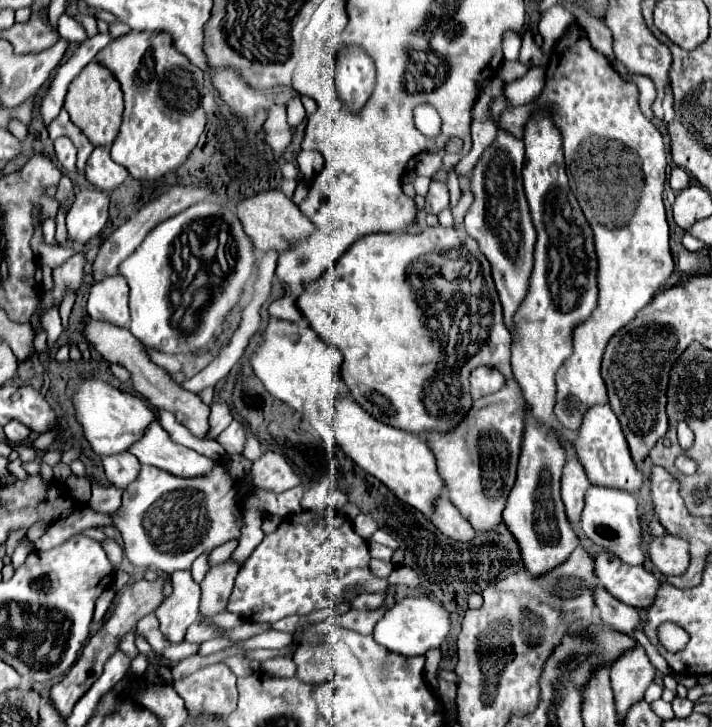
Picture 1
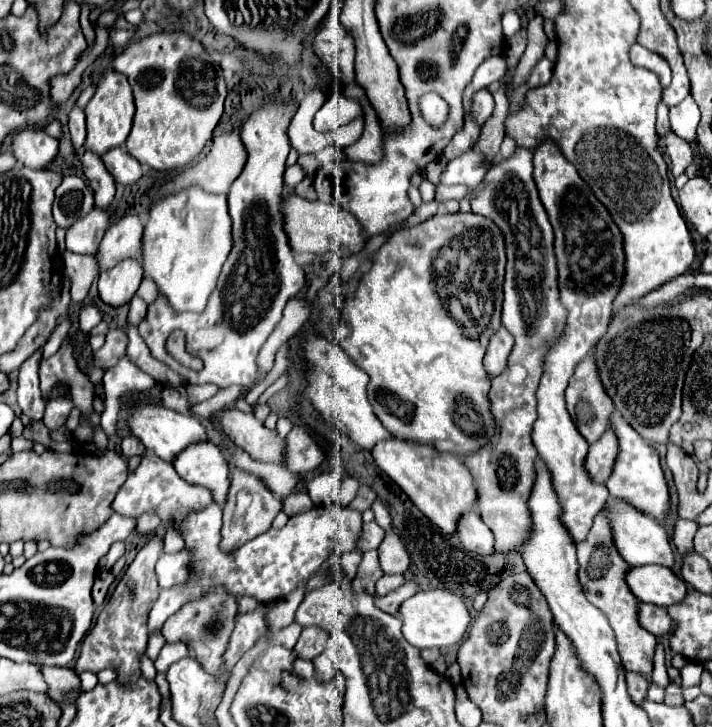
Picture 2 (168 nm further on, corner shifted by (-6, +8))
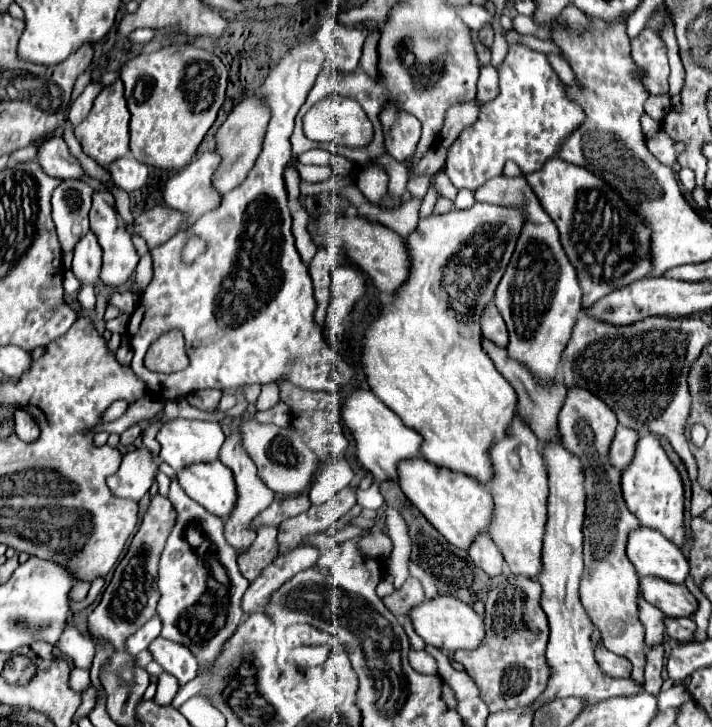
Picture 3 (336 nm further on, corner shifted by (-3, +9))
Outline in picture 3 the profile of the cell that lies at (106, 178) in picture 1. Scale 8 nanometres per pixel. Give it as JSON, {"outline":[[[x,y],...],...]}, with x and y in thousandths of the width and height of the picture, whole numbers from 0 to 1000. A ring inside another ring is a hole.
{"outline":[[[173,215],[170,220],[162,220],[159,226],[153,226],[150,234],[153,234],[159,250],[167,259],[173,259],[176,264],[187,264],[187,261],[198,259],[209,242],[209,231],[184,215]]]}

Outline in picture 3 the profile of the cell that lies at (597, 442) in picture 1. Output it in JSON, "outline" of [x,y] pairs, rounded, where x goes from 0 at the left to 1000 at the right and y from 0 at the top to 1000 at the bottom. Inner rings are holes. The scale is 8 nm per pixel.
{"outline":[[[900,597],[900,605],[895,605],[895,622],[872,652],[872,677],[881,699],[897,713],[903,724],[926,729],[931,737],[937,737],[937,743],[951,751],[962,746],[959,666],[951,644],[942,638],[917,597]]]}

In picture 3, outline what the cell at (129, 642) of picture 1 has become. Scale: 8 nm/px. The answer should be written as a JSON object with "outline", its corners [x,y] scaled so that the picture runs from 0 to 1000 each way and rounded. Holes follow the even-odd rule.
{"outline":[[[229,924],[223,930],[223,938],[221,938],[221,955],[218,955],[218,966],[226,968],[226,971],[237,971],[243,966],[243,957],[249,955],[251,944],[249,944],[249,935],[240,933],[235,924]]]}

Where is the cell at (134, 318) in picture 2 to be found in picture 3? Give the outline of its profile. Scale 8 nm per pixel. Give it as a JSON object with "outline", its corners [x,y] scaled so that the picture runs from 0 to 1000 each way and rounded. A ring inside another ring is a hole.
{"outline":[[[204,349],[198,358],[195,358],[195,366],[190,371],[190,382],[192,382],[192,391],[198,391],[198,402],[204,399],[204,393],[209,391],[215,380],[215,371],[212,371],[212,352]]]}

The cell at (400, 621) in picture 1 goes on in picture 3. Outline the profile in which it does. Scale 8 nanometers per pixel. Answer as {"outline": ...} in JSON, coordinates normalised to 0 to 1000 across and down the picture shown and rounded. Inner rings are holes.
{"outline":[[[611,820],[605,825],[597,825],[577,836],[574,850],[577,850],[580,867],[597,880],[597,886],[605,886],[617,894],[633,894],[633,897],[647,891],[664,894],[673,889],[673,883],[681,875],[678,853],[667,845],[667,839],[659,831],[647,828],[639,820]]]}

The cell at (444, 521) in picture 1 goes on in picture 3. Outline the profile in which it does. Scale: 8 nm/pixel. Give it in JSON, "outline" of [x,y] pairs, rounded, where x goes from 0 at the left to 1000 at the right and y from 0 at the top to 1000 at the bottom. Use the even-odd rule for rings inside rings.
{"outline":[[[687,735],[670,737],[670,743],[664,743],[664,748],[659,751],[659,765],[687,792],[698,792],[706,787],[706,779],[709,779],[706,765],[698,757],[698,751],[692,748],[692,743],[687,743]]]}

